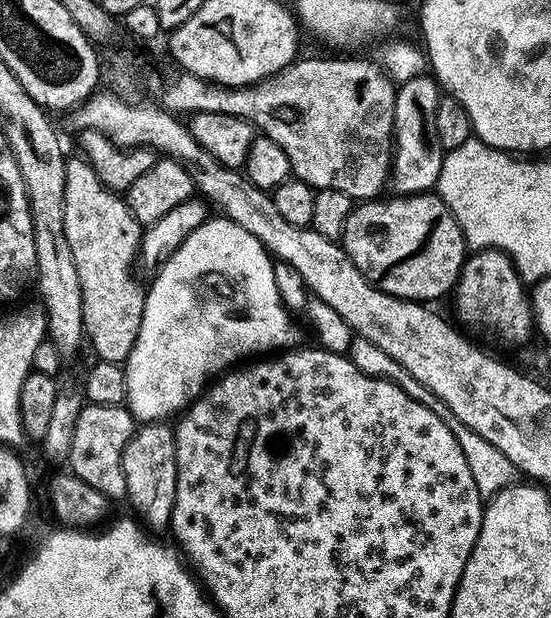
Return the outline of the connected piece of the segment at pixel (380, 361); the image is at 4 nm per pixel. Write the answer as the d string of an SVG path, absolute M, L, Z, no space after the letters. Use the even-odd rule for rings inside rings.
M355 336L348 356L353 365L360 367L360 371L364 371L364 375L385 377L387 381L394 381L409 397L416 399L416 403L424 403L424 407L428 407L428 411L432 411L432 415L437 415L447 425L448 431L452 431L452 435L456 435L456 443L460 443L460 451L464 451L464 459L468 461L468 467L472 471L472 479L476 481L476 487L483 499L494 497L500 491L504 491L510 485L515 484L516 468L508 461L508 457L503 452L498 451L496 447L492 447L491 443L482 439L480 435L476 435L476 432L470 431L452 413L443 399L438 398L428 387L424 387L423 383L414 379L408 371L402 369L400 363L386 355L380 347L374 346L364 337Z

